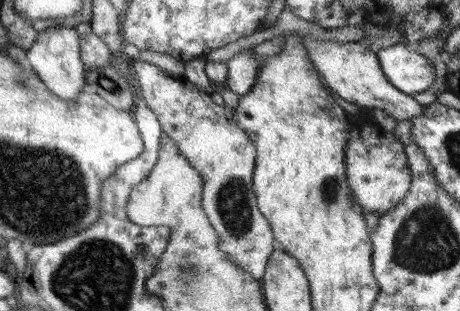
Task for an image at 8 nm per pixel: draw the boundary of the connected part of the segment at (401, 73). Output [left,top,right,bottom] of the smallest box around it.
[376,44,436,95]

